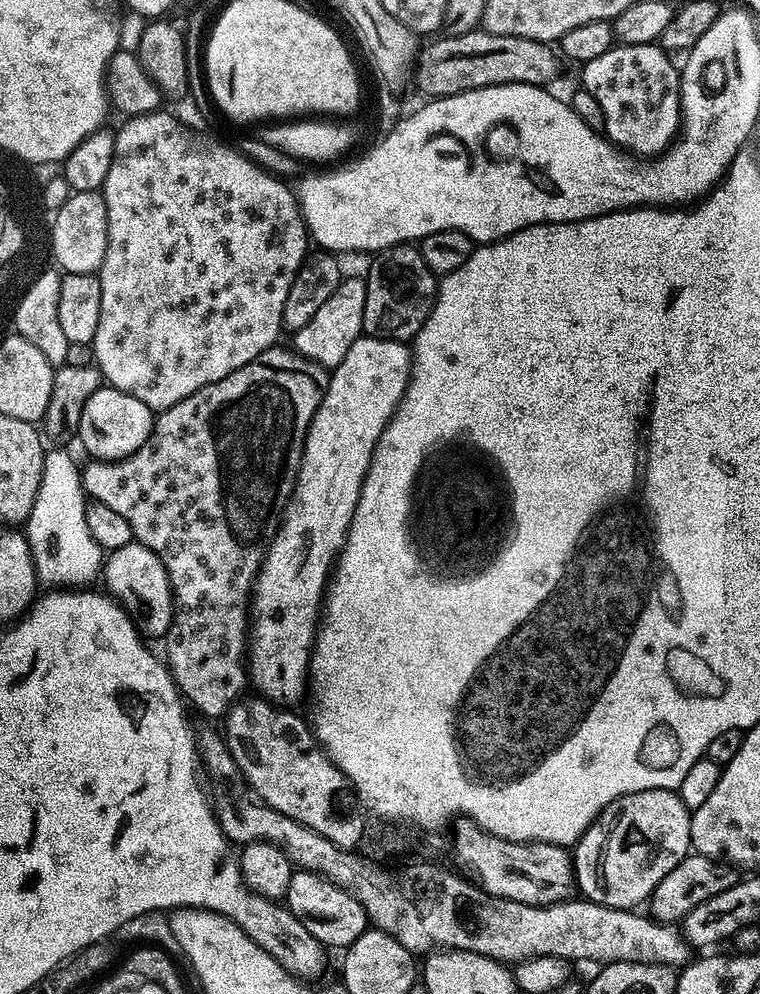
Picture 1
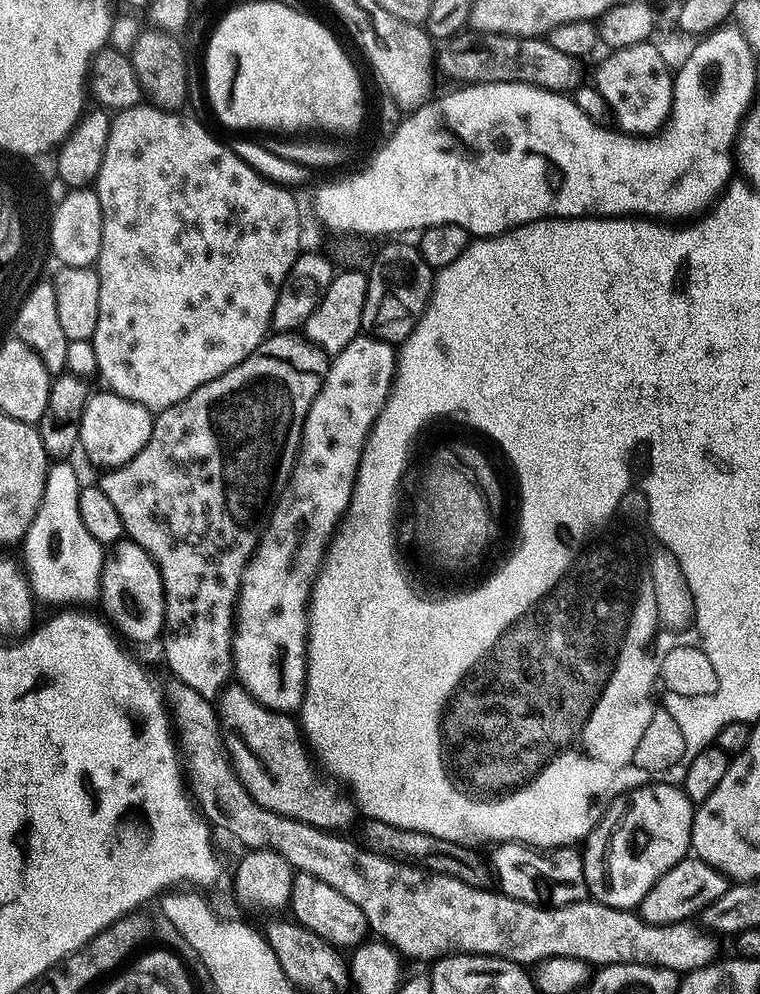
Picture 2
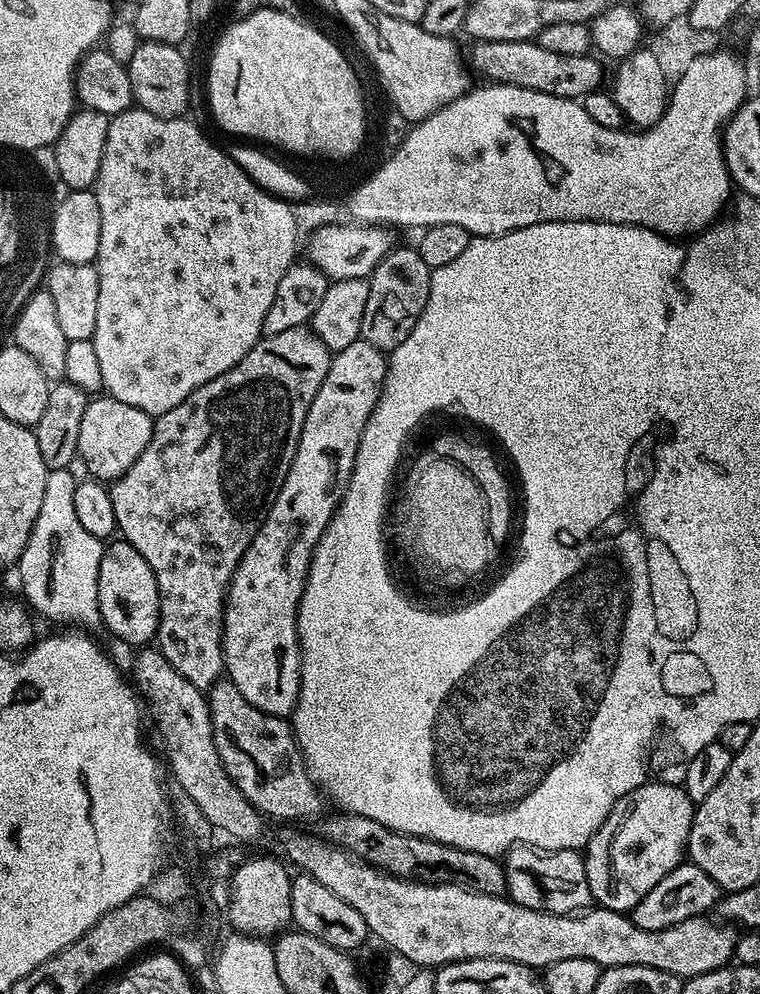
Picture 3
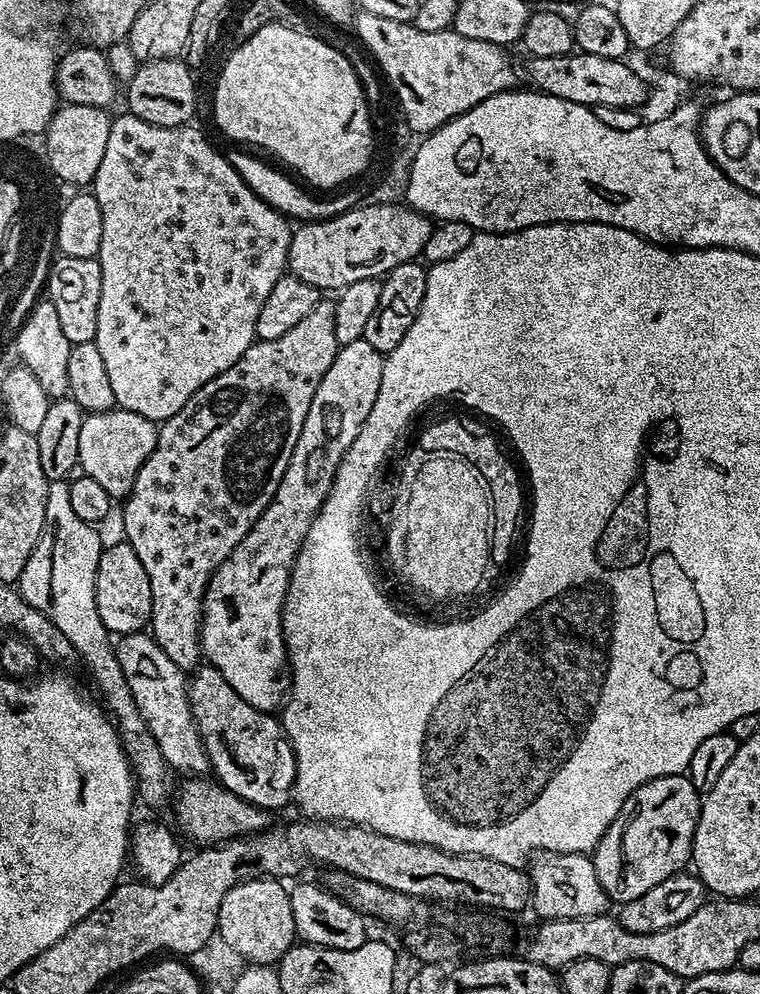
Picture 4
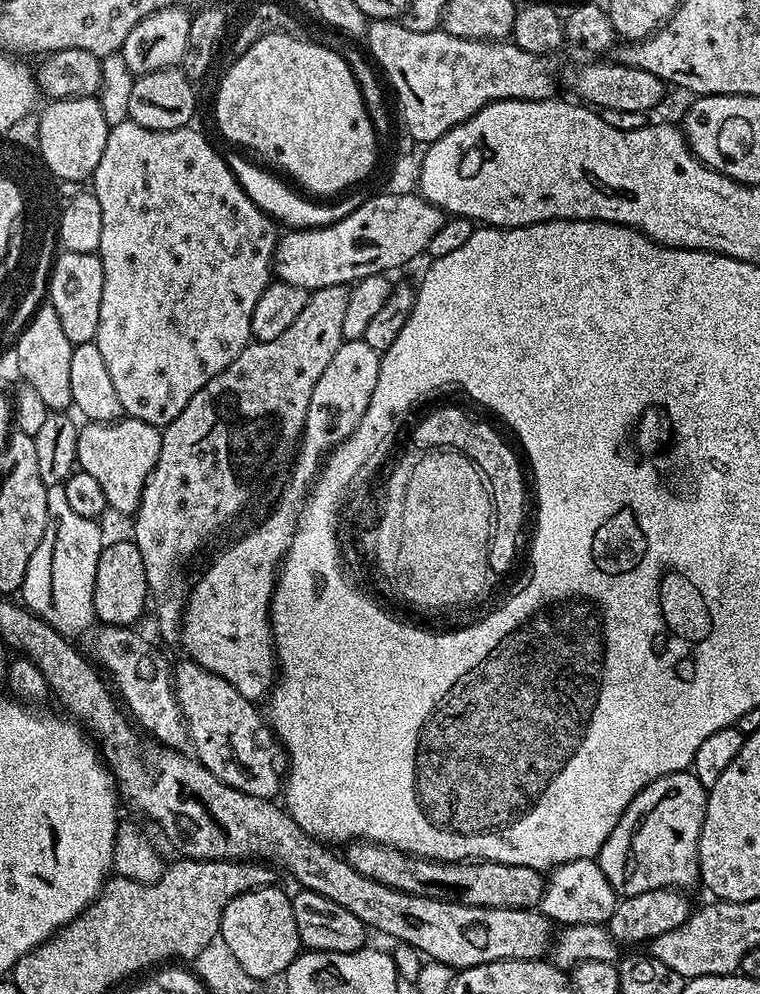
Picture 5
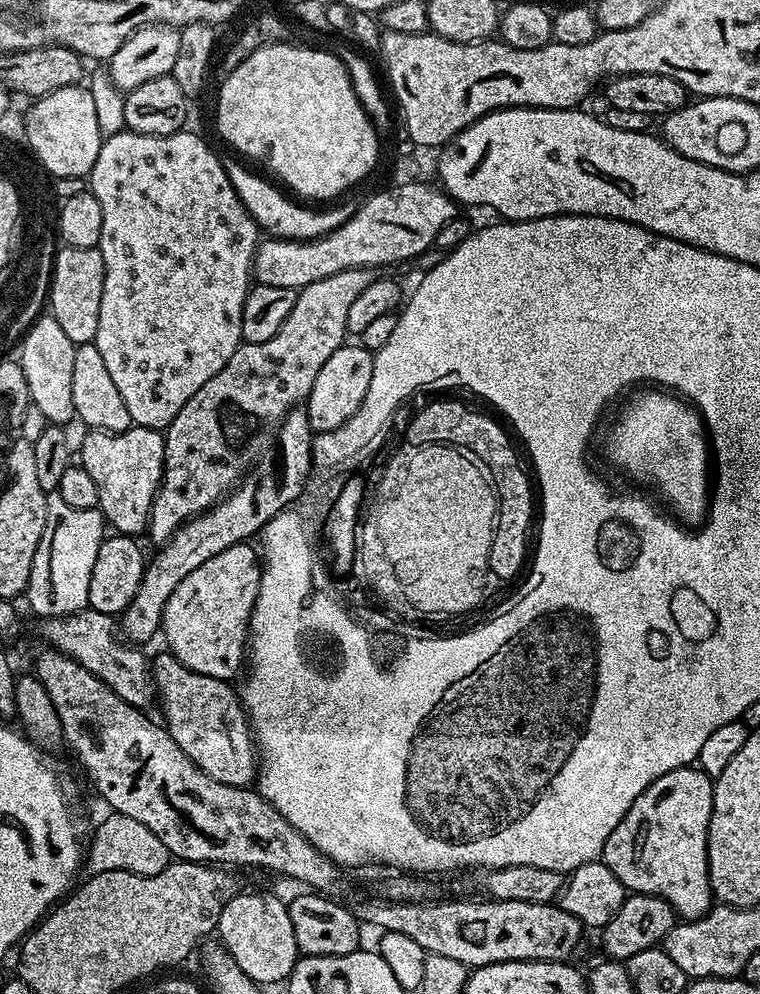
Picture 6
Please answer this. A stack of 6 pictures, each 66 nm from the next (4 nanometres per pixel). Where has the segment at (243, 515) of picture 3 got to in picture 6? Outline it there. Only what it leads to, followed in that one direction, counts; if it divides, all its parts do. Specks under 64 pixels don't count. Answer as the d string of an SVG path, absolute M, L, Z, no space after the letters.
M351 268L350 270L342 270L338 274L330 274L330 278L322 278L322 282L312 282L310 286L299 289L296 293L294 310L290 310L290 315L286 318L286 322L282 322L278 334L274 334L274 338L270 338L266 342L258 342L257 344L241 343L240 349L230 358L230 362L226 362L226 366L222 366L222 370L218 370L218 374L214 374L214 378L210 378L210 382L206 382L206 386L202 386L202 390L198 390L198 394L194 394L194 398L190 398L190 402L186 402L186 406L182 406L182 410L178 410L178 414L168 423L167 429L163 433L164 476L160 479L160 488L156 492L156 497L152 502L152 509L148 515L147 535L152 535L154 539L160 540L159 542L171 540L175 532L179 528L183 528L188 520L192 520L200 513L215 507L217 503L232 492L237 481L249 471L247 468L259 458L264 443L272 436L272 431L276 427L276 431L281 427L289 411L297 407L301 402L307 401L314 378L318 378L318 370L322 370L322 366L326 366L326 360L345 343L346 338L344 336L349 335L346 326L346 314L350 314L350 306L354 303L354 298L358 298L358 294L362 294L362 290L366 290L366 286L370 286L372 279L374 279L373 269Z

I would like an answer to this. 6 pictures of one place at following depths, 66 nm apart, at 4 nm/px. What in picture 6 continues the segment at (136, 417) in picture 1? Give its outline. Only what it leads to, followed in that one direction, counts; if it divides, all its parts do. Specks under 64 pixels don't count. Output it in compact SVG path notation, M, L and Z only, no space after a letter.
M133 426L127 428L125 432L101 432L99 430L92 430L87 433L89 436L85 438L80 444L80 460L78 460L79 467L86 470L86 474L90 474L90 478L94 478L94 486L98 486L99 509L104 514L105 521L109 525L112 524L117 533L130 536L133 538L139 537L139 532L143 533L148 526L148 515L152 509L152 502L156 497L156 492L160 488L160 479L164 476L164 438L157 429L154 428L141 428Z

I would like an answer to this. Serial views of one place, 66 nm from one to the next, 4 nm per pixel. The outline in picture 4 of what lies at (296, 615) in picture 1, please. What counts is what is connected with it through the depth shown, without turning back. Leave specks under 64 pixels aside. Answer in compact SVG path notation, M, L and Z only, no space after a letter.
M363 337L343 344L337 349L334 362L330 362L330 370L326 370L326 374L322 374L322 382L318 382L318 390L314 390L314 402L310 402L310 410L306 410L306 422L302 422L302 434L298 434L298 446L294 446L294 454L290 454L290 466L286 466L286 474L278 486L276 497L258 518L258 522L252 527L250 534L246 534L246 538L242 538L242 542L238 542L238 546L234 546L230 558L226 558L226 562L222 562L222 566L218 566L218 570L208 583L208 590L204 595L204 621L200 624L200 644L203 655L211 667L224 673L226 682L230 682L230 686L234 686L234 690L243 700L250 702L250 706L263 712L275 713L283 705L292 686L292 665L288 663L288 647L284 644L284 599L288 593L288 583L292 578L292 567L296 565L296 559L300 557L300 548L304 544L306 536L310 534L310 528L314 518L320 513L320 507L328 501L329 496L333 495L332 483L338 474L338 466L342 462L346 450L350 450L350 442L354 442L354 438L358 438L358 434L362 430L362 422L366 422L366 417L370 415L370 410L374 406L374 398L378 398L378 386L382 386L383 369L383 353L378 352Z

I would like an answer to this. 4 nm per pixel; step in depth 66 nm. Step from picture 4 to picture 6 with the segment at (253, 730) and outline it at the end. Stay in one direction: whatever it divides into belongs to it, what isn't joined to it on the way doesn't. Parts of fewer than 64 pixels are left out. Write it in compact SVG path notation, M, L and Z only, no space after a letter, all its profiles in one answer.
M171 654L163 655L151 657L150 680L154 685L158 704L160 700L161 706L164 707L163 723L174 738L174 742L178 742L180 749L210 778L228 784L231 788L251 785L258 776L258 768L254 763L254 737L237 689L235 692L231 688L233 685L227 680L215 680L190 670L184 664L178 663L175 656Z

